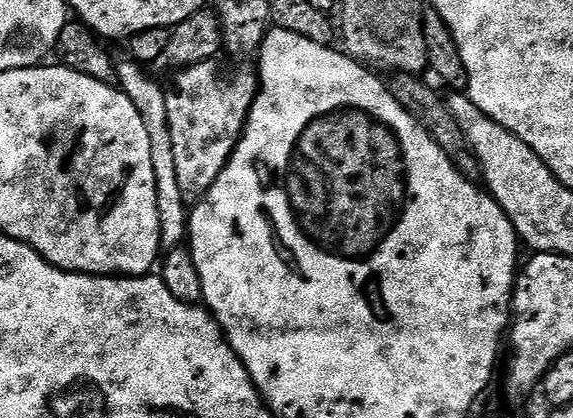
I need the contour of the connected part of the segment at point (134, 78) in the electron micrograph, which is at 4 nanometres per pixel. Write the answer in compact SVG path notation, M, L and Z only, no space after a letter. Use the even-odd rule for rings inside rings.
M131 61L117 64L116 81L119 88L134 103L145 124L150 140L150 157L154 166L155 191L158 193L158 221L161 248L169 251L179 248L187 238L188 207L178 187L174 166L174 149L171 144L169 121L166 117L165 88L152 81L139 64Z

